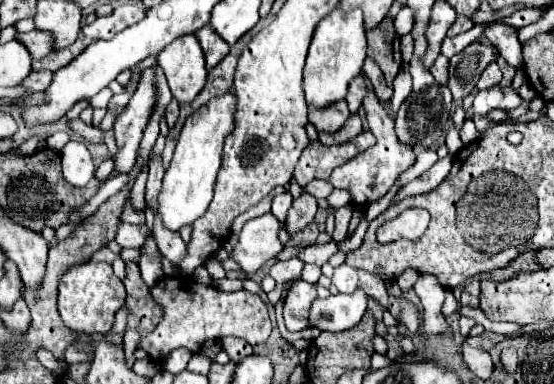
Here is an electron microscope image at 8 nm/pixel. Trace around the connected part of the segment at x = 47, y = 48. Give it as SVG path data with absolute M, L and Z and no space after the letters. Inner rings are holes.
M32 30L26 34L16 34L16 40L28 48L30 56L34 58L33 62L36 62L38 58L48 56L52 52L52 36L48 36L48 32Z

